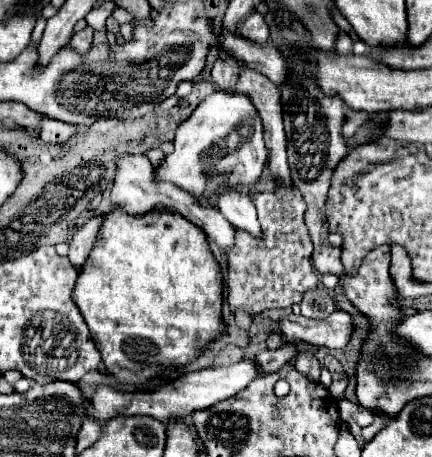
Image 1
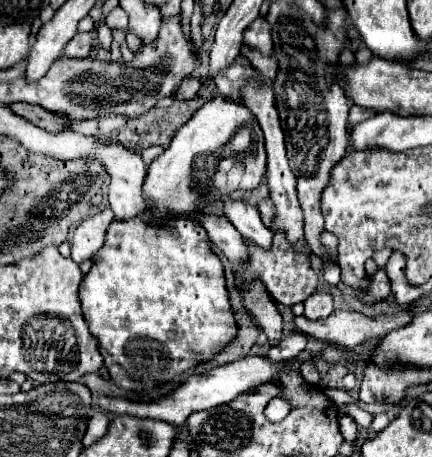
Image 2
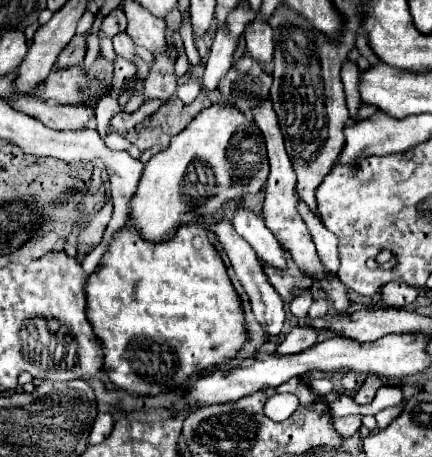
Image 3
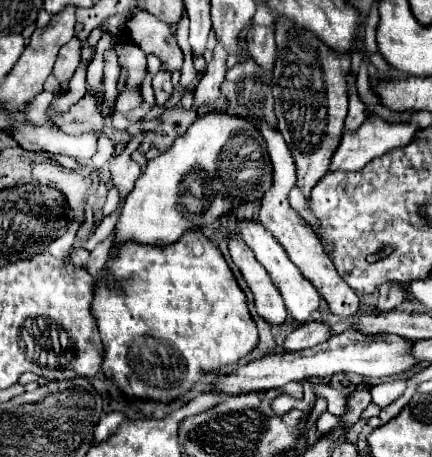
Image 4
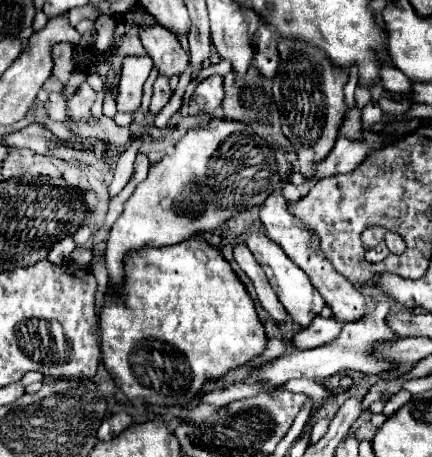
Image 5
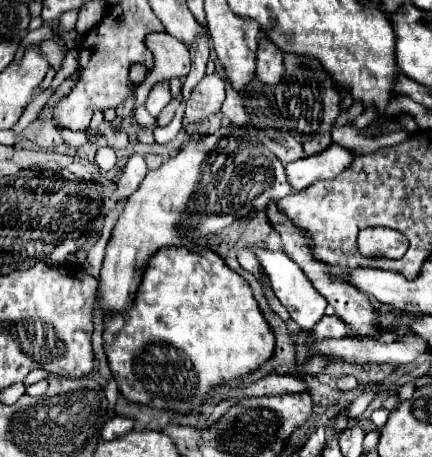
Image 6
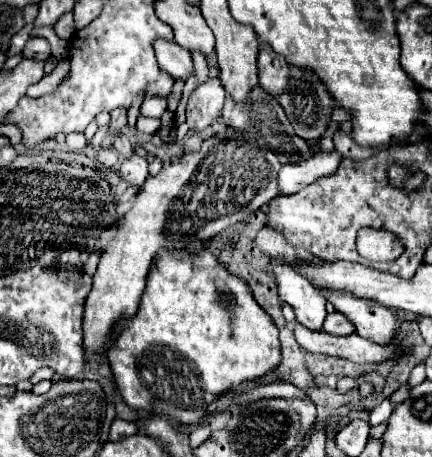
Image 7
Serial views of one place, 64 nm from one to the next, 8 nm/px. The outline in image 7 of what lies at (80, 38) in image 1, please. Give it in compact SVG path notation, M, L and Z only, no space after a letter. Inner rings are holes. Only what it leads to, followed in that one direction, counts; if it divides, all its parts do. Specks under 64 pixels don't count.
M30 38L28 44L24 46L22 52L26 58L36 58L36 60L48 60L52 56L52 48L46 38Z

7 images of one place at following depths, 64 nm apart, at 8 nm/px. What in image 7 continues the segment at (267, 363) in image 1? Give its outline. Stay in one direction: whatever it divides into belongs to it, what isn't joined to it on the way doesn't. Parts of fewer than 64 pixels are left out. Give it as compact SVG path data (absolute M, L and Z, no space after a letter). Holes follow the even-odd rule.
M332 312L326 316L322 332L328 332L332 336L348 336L354 332L354 328L352 328L352 324L348 324L348 318L340 316L338 312Z

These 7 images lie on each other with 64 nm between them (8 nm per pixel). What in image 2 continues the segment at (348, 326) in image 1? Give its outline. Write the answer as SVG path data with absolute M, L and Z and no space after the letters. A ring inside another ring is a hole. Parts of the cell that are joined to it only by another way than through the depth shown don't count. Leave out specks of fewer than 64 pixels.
M334 310L328 318L322 320L308 320L306 316L296 316L294 318L294 330L302 332L310 338L334 344L334 346L342 346L342 348L356 348L358 344L362 344L368 338L384 338L386 332L392 332L396 328L402 328L402 324L408 324L412 320L410 312L400 312L398 316L382 316L382 318L366 318L358 312L350 312L350 310Z

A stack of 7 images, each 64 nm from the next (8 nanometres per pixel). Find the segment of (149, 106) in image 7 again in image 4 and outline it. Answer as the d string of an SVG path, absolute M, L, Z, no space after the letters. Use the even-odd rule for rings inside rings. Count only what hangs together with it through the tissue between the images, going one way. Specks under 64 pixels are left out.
M162 64L158 74L152 78L152 88L154 88L154 96L156 96L156 102L160 106L166 104L166 98L170 98L170 92L174 90L172 86L172 80L170 80L170 72L166 70L166 66Z

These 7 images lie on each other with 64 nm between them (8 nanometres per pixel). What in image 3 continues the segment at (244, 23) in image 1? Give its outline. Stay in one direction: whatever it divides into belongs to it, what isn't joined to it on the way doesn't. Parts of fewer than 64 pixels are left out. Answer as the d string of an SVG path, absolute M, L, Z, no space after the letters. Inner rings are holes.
M252 22L246 32L246 50L250 52L250 56L254 60L258 60L260 64L270 64L272 62L272 52L274 52L274 34L272 28L268 26L268 22Z

